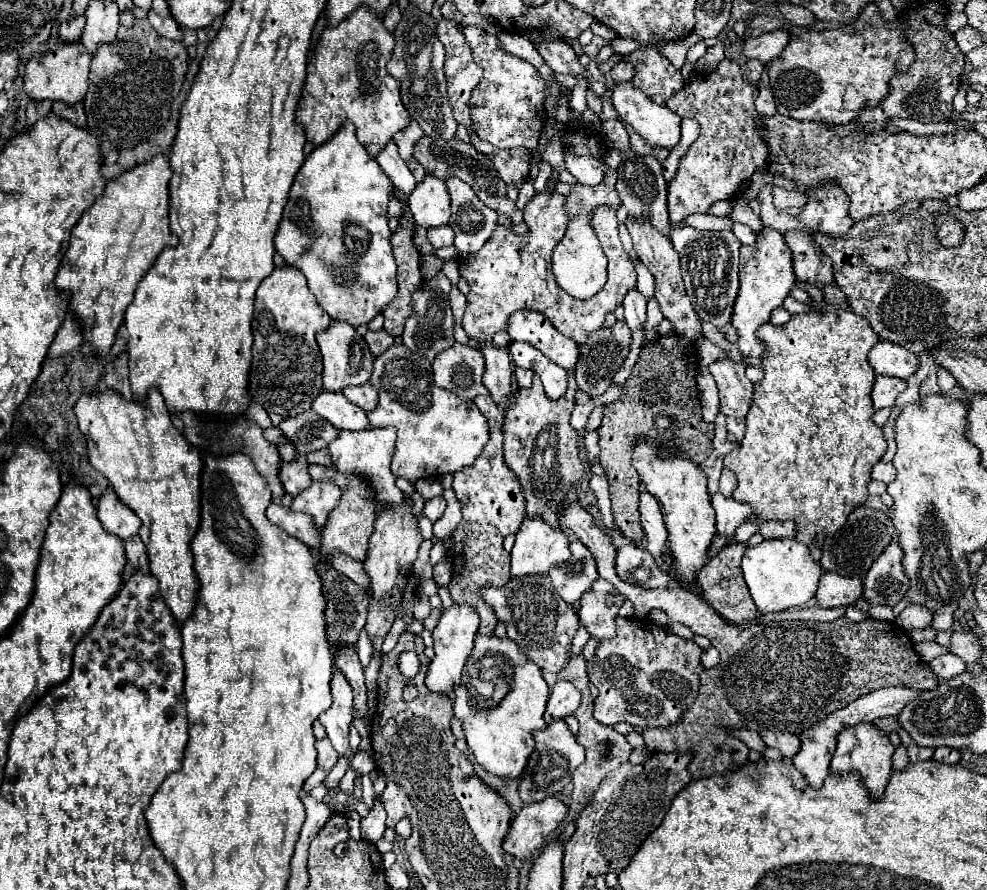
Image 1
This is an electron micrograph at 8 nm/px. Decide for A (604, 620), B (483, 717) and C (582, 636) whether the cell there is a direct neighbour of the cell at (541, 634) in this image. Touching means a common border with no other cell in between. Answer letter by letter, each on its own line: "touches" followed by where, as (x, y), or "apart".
A: touches (578, 616)
B: touches (524, 653)
C: touches (572, 640)

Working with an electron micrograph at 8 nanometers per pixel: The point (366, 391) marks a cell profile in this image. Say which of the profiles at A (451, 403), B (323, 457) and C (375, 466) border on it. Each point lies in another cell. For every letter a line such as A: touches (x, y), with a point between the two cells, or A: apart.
A: touches (377, 396)
B: apart
C: apart

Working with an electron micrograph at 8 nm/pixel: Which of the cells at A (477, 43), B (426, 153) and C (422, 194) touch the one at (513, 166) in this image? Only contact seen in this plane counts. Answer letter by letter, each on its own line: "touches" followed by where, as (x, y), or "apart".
A: touches (495, 145)
B: touches (491, 162)
C: apart

